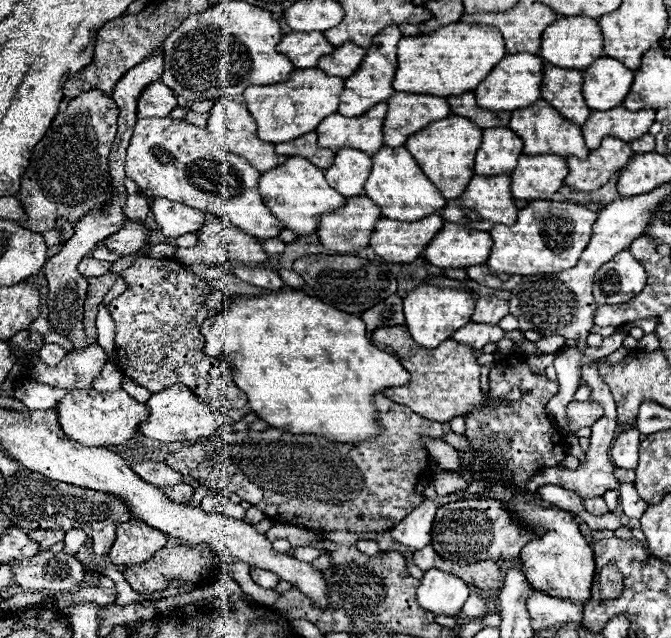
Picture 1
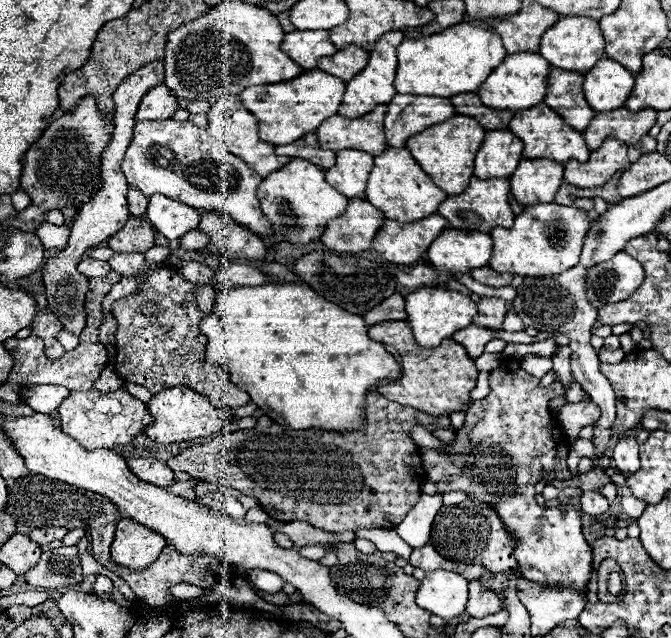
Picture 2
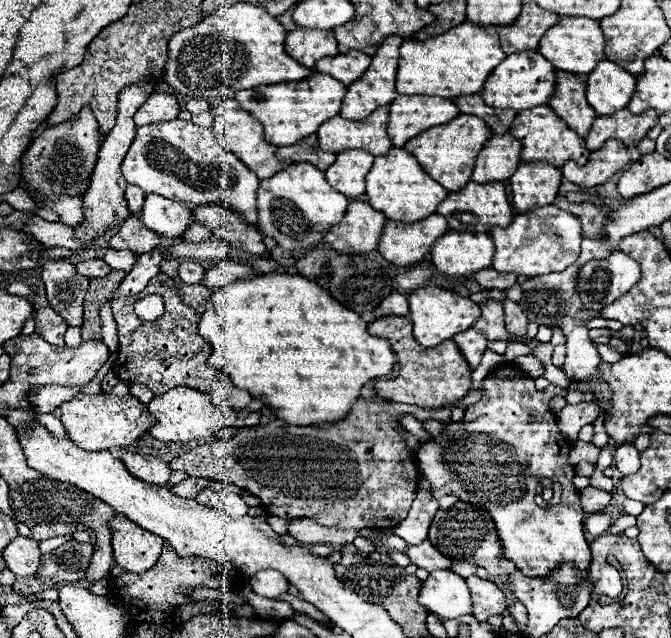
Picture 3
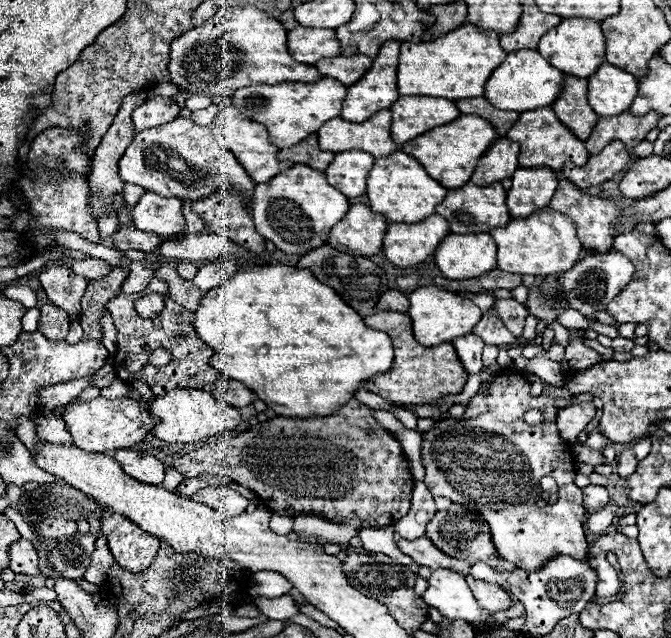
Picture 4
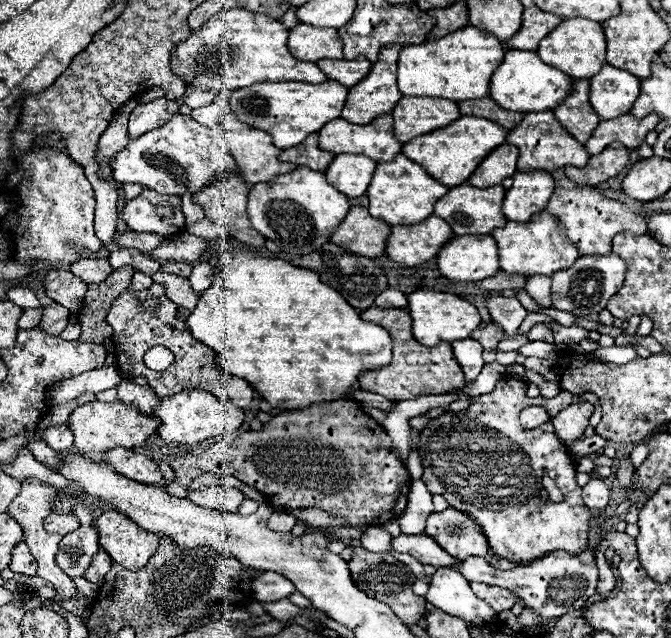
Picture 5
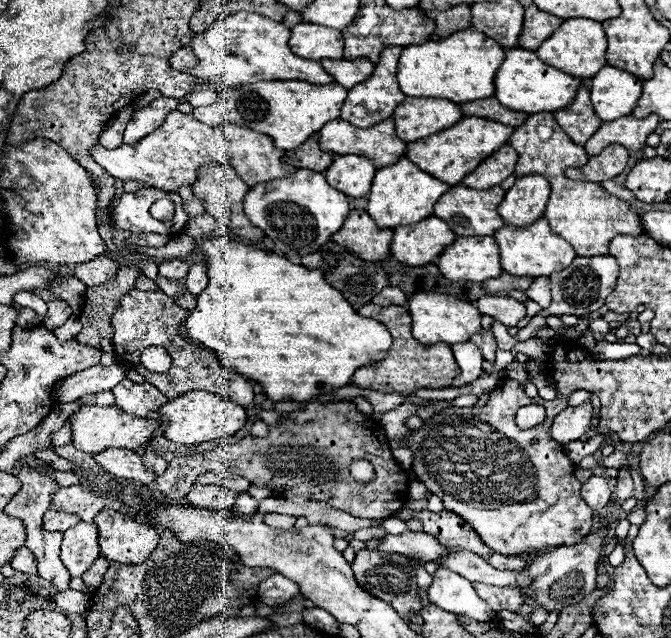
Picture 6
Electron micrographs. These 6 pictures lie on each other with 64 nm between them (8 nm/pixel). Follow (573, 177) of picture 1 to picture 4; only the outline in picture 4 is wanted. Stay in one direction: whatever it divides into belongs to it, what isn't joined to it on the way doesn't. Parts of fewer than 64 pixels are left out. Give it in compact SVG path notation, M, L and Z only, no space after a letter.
M614 140L612 144L608 144L608 148L604 148L596 156L590 156L586 166L574 166L572 162L566 162L562 172L566 180L576 184L578 188L588 188L610 180L616 172L620 172L628 164L628 160L630 156L624 144Z

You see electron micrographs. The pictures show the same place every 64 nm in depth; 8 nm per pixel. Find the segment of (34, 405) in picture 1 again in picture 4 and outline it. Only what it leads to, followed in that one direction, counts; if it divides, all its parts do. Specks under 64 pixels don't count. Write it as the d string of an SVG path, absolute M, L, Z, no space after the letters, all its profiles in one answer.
M86 378L86 380L74 380L74 382L64 382L64 384L56 384L56 386L48 386L40 390L40 398L38 404L42 410L54 410L60 406L70 404L74 398L80 396L80 392L92 382L94 378Z

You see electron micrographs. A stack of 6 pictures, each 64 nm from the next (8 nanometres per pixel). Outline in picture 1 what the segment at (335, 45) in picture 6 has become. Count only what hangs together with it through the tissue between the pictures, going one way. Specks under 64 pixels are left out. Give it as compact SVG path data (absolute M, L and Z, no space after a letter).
M290 32L282 36L276 50L284 54L298 70L306 70L316 68L322 56L334 52L334 46L328 44L322 32Z

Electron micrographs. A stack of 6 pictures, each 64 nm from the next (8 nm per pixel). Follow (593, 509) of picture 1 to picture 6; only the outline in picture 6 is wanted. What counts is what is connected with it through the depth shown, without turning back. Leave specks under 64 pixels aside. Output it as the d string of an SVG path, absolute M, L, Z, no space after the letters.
M592 476L588 482L582 484L582 498L594 510L604 508L610 502L610 494L612 490L602 476Z

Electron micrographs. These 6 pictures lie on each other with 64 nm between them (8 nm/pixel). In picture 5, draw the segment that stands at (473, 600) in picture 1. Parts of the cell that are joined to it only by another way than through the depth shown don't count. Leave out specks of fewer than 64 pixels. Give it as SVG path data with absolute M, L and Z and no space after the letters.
M470 582L474 594L478 598L482 598L484 602L488 602L496 612L502 610L510 610L516 604L516 596L512 596L512 592L508 592L506 588L498 588L498 586L488 586L482 582Z

